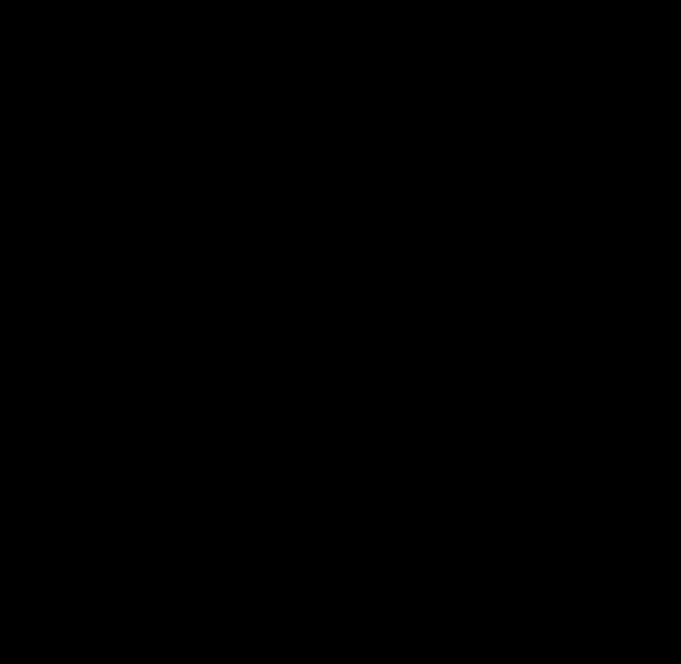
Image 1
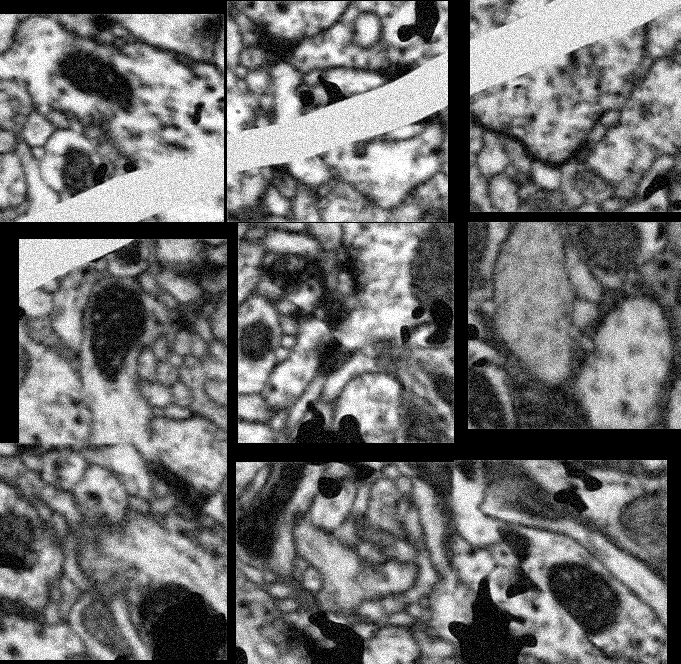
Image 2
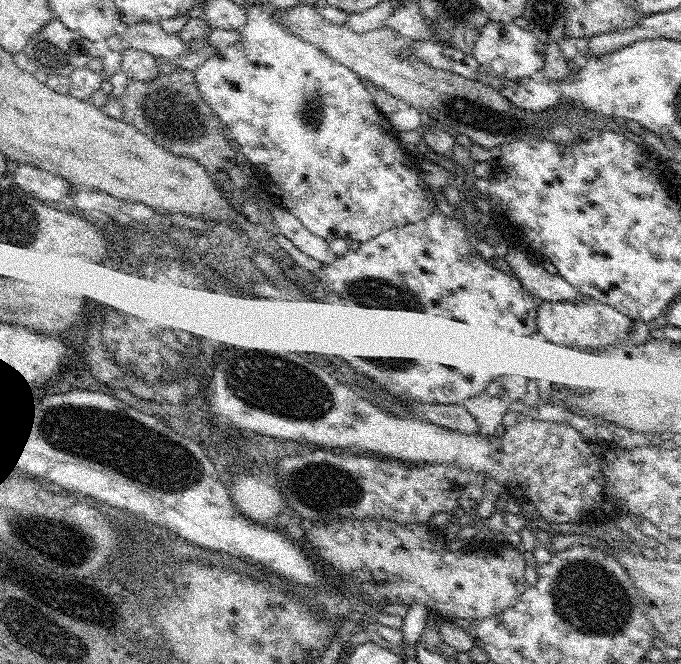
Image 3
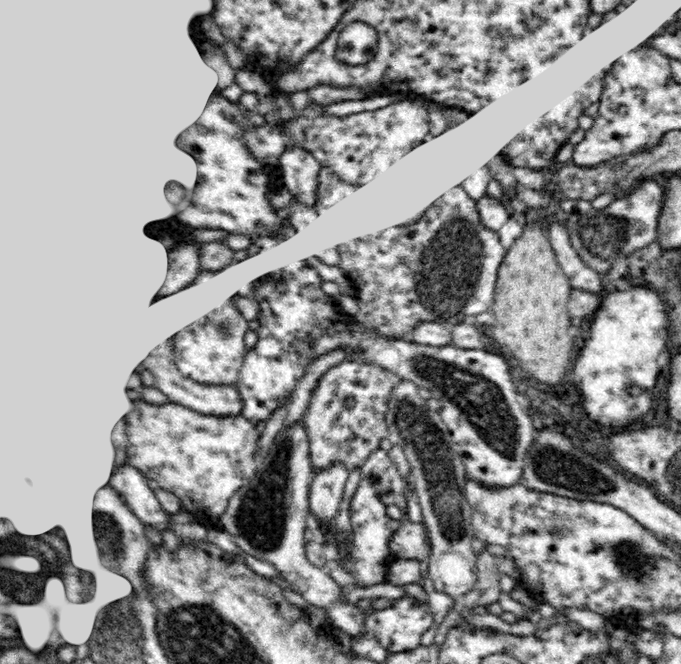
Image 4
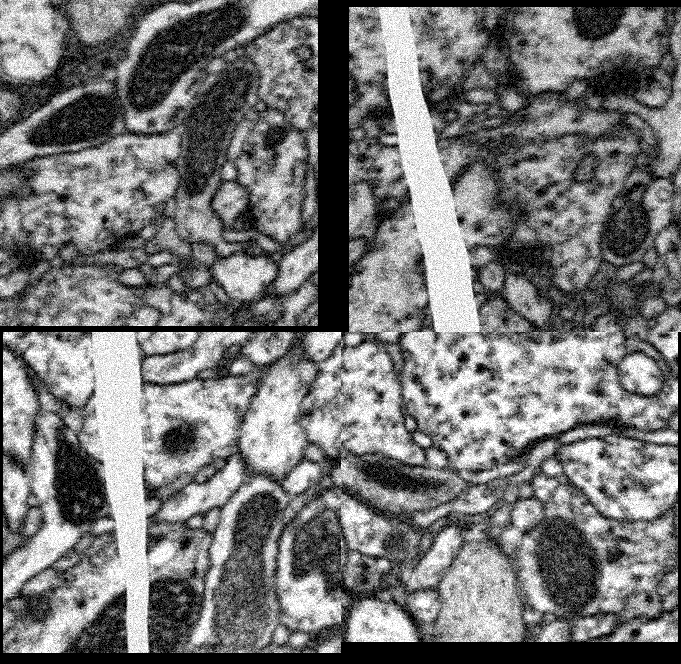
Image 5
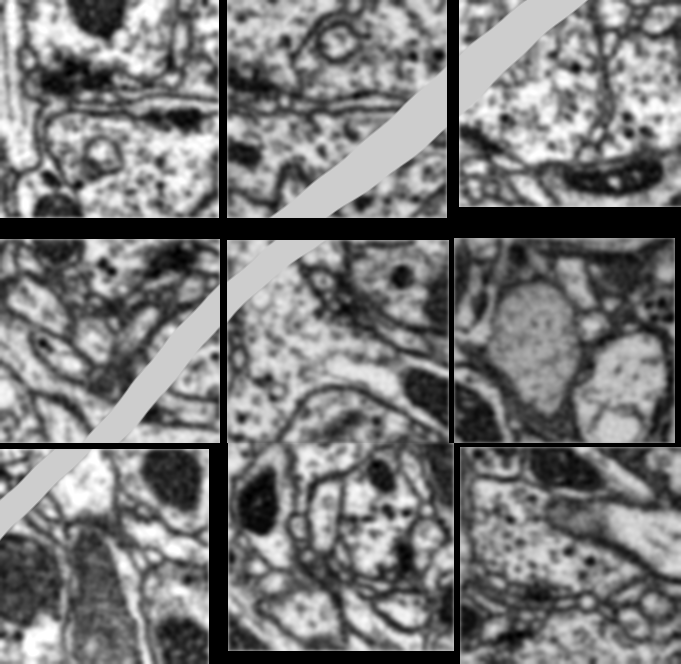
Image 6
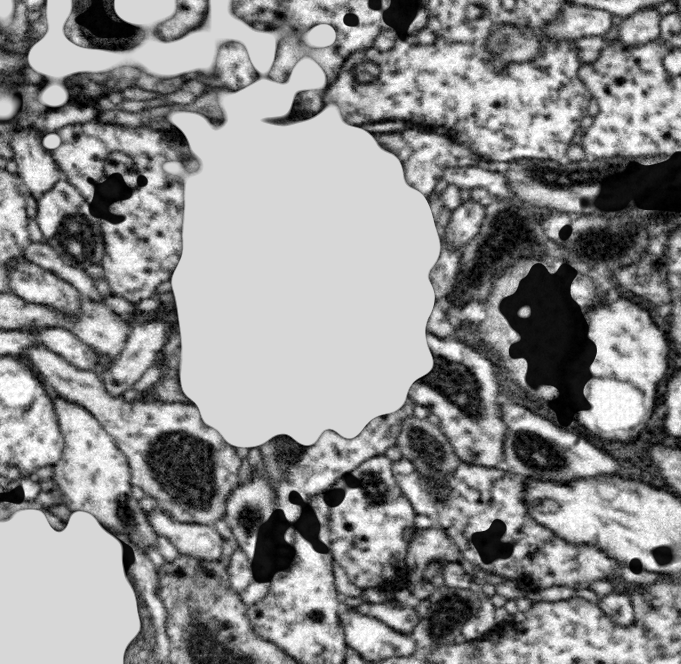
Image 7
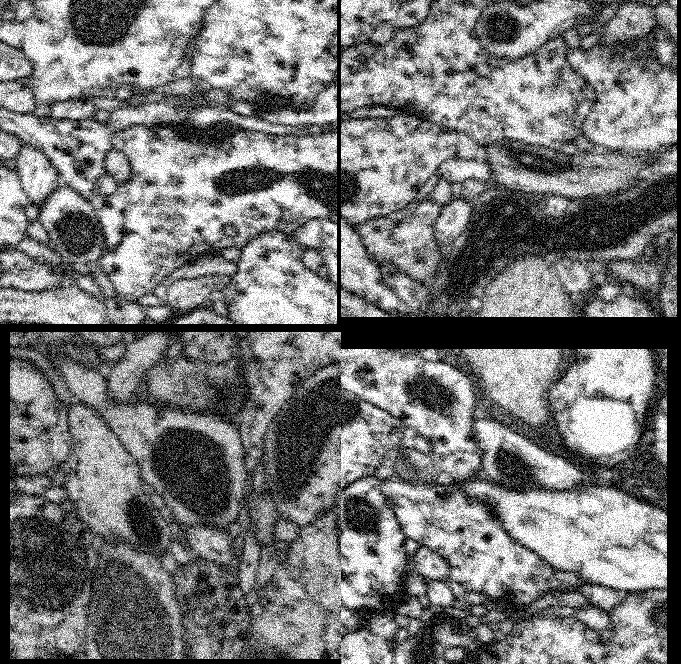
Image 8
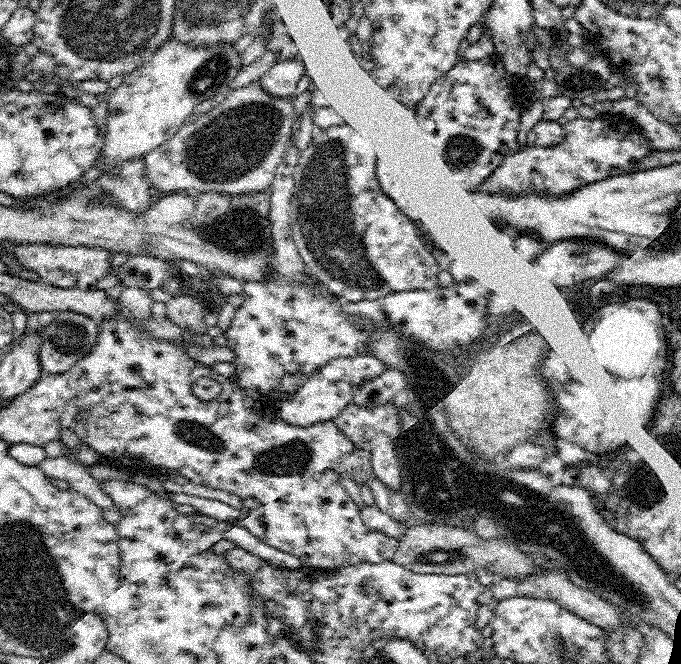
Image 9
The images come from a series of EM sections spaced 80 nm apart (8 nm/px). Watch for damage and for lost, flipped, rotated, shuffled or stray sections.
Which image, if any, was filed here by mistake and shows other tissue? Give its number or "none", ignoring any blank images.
3

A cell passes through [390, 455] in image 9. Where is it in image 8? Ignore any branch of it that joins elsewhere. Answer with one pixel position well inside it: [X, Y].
[454, 218]

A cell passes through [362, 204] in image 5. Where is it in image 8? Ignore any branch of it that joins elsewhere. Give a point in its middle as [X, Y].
[347, 263]

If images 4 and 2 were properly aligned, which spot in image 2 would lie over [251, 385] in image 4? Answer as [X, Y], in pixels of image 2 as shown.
[271, 396]

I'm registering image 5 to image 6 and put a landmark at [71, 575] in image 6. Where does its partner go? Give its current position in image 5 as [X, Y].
[274, 546]

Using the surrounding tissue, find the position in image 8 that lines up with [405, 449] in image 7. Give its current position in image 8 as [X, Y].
[390, 465]

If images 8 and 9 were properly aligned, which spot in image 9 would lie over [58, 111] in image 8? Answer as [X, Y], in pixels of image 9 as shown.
[9, 451]

